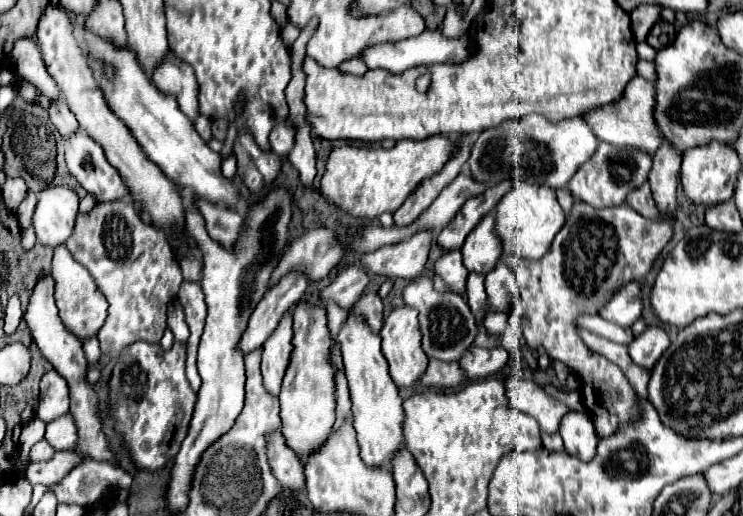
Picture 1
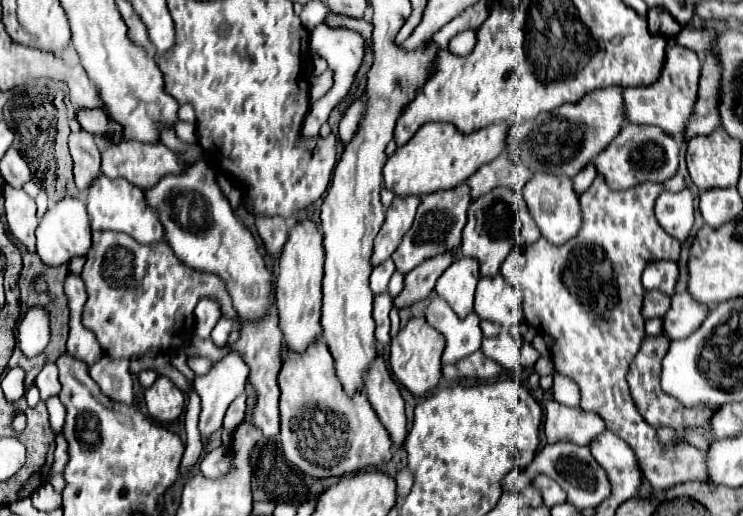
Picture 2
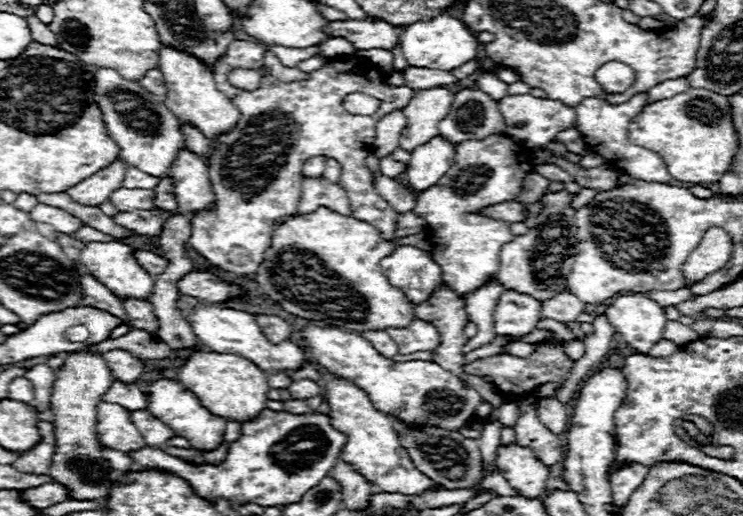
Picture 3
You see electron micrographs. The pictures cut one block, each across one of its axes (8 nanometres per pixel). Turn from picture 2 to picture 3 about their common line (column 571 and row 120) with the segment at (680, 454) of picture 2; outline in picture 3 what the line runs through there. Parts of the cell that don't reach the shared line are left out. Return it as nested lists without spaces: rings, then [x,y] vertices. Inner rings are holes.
[[[234,40],[228,46],[226,56],[222,56],[216,64],[216,84],[236,104],[240,120],[234,132],[228,132],[214,142],[208,168],[218,208],[214,208],[214,212],[198,212],[192,218],[188,244],[216,268],[234,274],[256,272],[264,260],[264,252],[270,248],[274,220],[296,214],[302,192],[302,166],[314,156],[330,156],[342,166],[338,184],[347,193],[352,216],[374,224],[380,236],[390,240],[400,214],[376,194],[374,176],[366,168],[366,158],[368,152],[374,150],[376,122],[384,114],[404,108],[414,96],[414,90],[408,86],[390,88],[376,66],[354,66],[354,58],[342,58],[310,72],[310,78],[302,82],[280,82],[266,76],[262,78],[260,88],[252,92],[230,86],[226,80],[228,74],[236,68],[262,68],[264,52],[264,44]],[[352,92],[364,92],[378,98],[382,104],[376,114],[348,114],[342,108],[342,98]],[[240,166],[242,178],[238,176]]]

